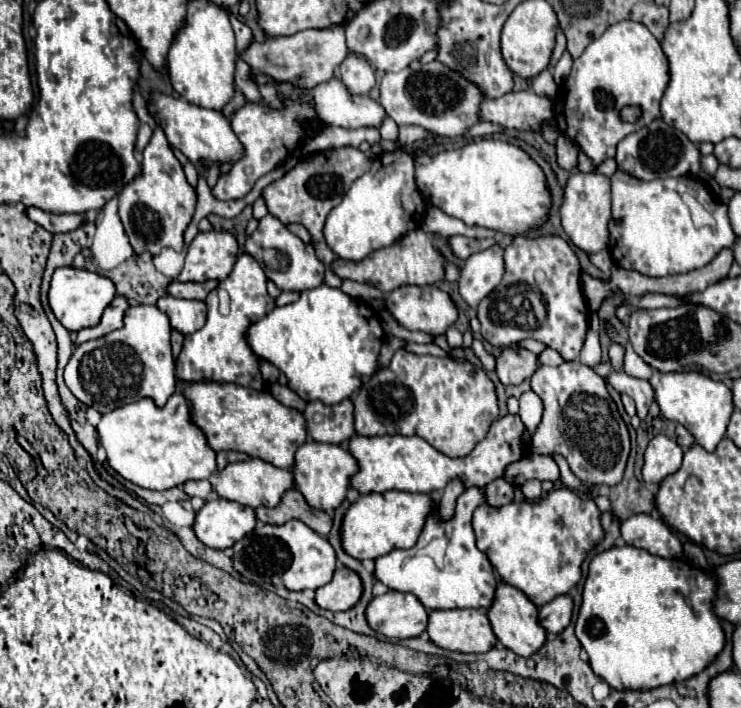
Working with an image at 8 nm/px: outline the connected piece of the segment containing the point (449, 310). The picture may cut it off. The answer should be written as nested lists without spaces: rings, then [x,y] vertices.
[[[404,285],[404,287],[398,287],[392,293],[386,293],[384,303],[386,303],[386,309],[394,315],[394,319],[402,327],[406,327],[408,331],[424,331],[424,333],[430,333],[430,335],[442,335],[458,317],[456,305],[452,303],[450,295],[440,291],[434,285],[424,285],[424,287]]]

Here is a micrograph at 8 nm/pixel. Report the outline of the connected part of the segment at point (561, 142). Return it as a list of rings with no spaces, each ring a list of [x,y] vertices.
[[[562,133],[556,141],[556,163],[566,171],[574,171],[578,163],[578,145]]]

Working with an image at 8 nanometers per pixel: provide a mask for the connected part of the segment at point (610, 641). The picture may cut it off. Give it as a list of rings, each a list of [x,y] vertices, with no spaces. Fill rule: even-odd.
[[[624,545],[610,547],[592,557],[584,581],[582,605],[576,619],[576,637],[590,657],[592,671],[612,689],[646,691],[684,681],[700,673],[724,647],[724,633],[712,613],[716,581],[710,573],[694,569],[684,559],[664,559],[644,549]]]

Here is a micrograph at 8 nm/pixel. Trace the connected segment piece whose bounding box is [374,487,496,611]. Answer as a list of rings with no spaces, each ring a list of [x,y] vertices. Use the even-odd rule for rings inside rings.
[[[468,487],[456,499],[456,511],[448,521],[444,521],[438,515],[438,511],[434,509],[426,519],[426,525],[418,537],[418,543],[412,549],[396,549],[396,551],[390,551],[388,555],[378,557],[376,567],[374,567],[374,577],[394,591],[404,591],[404,593],[416,595],[418,601],[428,611],[430,609],[456,609],[456,607],[458,609],[490,607],[492,597],[494,597],[494,587],[496,587],[494,569],[492,569],[492,563],[488,561],[488,557],[476,547],[476,537],[474,537],[474,529],[472,529],[472,513],[482,503],[486,503],[486,491],[482,487]],[[434,535],[444,535],[450,541],[444,569],[428,567],[428,569],[432,569],[430,573],[418,573],[418,567],[406,569],[404,567],[406,559],[414,559],[416,551],[420,547],[424,547]]]

